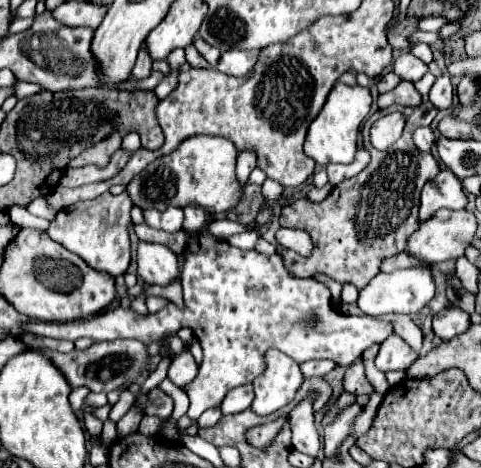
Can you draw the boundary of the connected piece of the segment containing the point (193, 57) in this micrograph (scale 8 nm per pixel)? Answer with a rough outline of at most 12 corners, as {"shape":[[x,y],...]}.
{"shape":[[185,49],[187,63],[195,69],[211,69],[211,65],[195,51]]}

